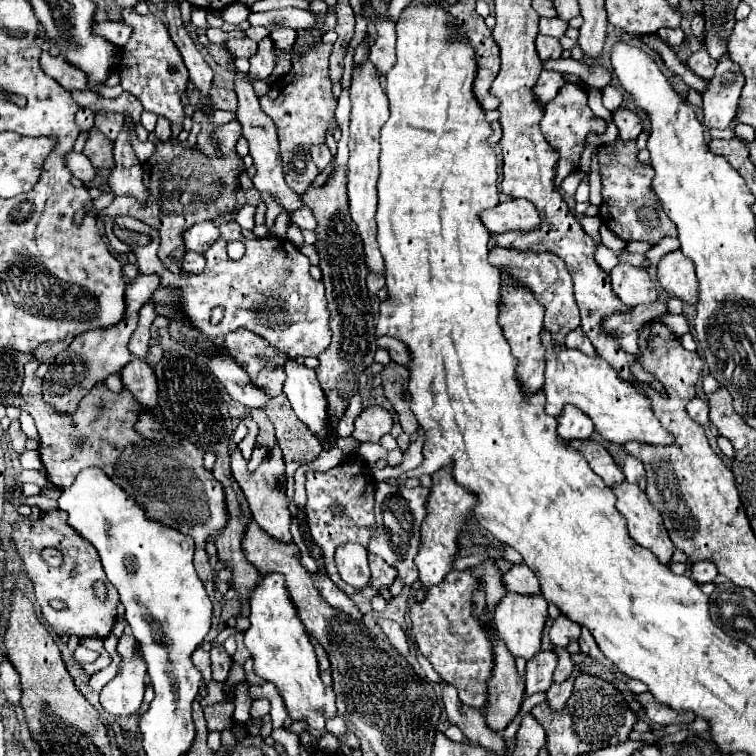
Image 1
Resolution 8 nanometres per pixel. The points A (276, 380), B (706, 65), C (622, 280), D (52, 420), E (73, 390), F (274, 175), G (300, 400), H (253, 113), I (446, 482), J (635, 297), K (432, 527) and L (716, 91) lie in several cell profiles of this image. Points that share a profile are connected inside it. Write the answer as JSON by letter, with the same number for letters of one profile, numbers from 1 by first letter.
{"A":1,"B":2,"C":3,"D":4,"E":5,"F":6,"G":7,"H":6,"I":8,"J":3,"K":8,"L":9}

